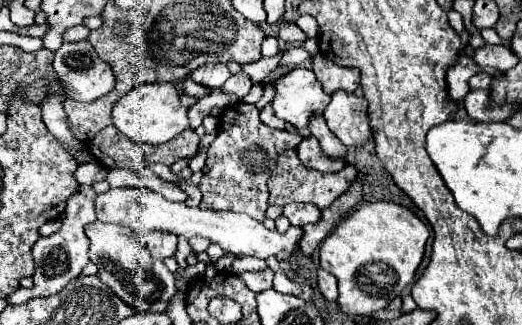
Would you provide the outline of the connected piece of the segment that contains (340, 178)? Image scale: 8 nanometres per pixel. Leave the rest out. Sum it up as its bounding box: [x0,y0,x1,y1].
[268,149,358,209]

